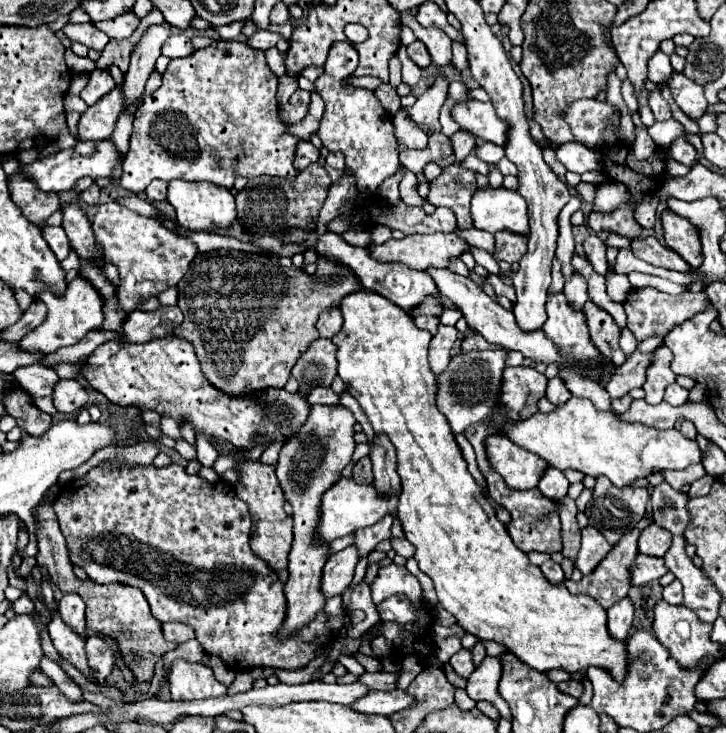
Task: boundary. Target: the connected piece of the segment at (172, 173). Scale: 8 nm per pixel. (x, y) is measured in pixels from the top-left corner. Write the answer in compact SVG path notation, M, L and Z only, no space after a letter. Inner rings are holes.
M221 40L187 58L171 60L167 72L163 74L163 84L151 96L145 96L135 112L131 146L123 162L121 186L133 194L141 194L155 178L165 182L175 178L189 182L207 180L225 186L227 190L233 188L235 176L255 178L267 174L295 180L297 170L293 168L293 158L299 138L291 136L289 126L281 122L275 96L277 76L269 70L265 54L243 42Z

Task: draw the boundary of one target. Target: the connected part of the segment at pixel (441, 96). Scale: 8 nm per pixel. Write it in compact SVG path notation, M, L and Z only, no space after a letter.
M437 74L437 80L435 84L425 90L417 102L409 108L401 108L403 112L407 112L415 122L421 122L421 124L427 124L431 132L435 130L441 130L439 126L439 110L447 98L447 88L449 88L449 80L445 74Z

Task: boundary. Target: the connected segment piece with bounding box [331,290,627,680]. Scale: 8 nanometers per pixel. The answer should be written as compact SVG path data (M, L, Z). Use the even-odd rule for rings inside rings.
M351 292L339 308L343 314L343 328L331 338L337 346L339 376L365 410L373 430L377 434L385 432L397 450L397 472L403 486L397 516L407 540L417 548L415 560L421 572L435 584L441 606L459 620L465 632L475 634L479 640L505 644L521 662L537 672L561 668L573 674L597 666L609 670L615 680L623 680L627 672L625 642L617 642L609 636L605 610L599 608L591 596L573 596L563 584L551 586L543 578L543 572L529 564L527 554L513 544L505 524L497 520L495 508L469 474L447 418L435 404L435 374L427 362L431 334L419 330L405 310L377 292Z

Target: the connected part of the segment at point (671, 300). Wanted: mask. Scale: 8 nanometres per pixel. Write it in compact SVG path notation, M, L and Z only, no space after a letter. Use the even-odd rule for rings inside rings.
M635 288L629 292L627 300L625 300L625 312L627 312L627 322L629 322L629 330L633 332L633 336L641 342L649 336L667 336L671 332L671 328L675 328L677 324L683 324L685 320L689 320L691 316L703 312L707 308L709 300L707 294L703 292L685 292L681 296L671 296L665 292L659 292L655 288Z

